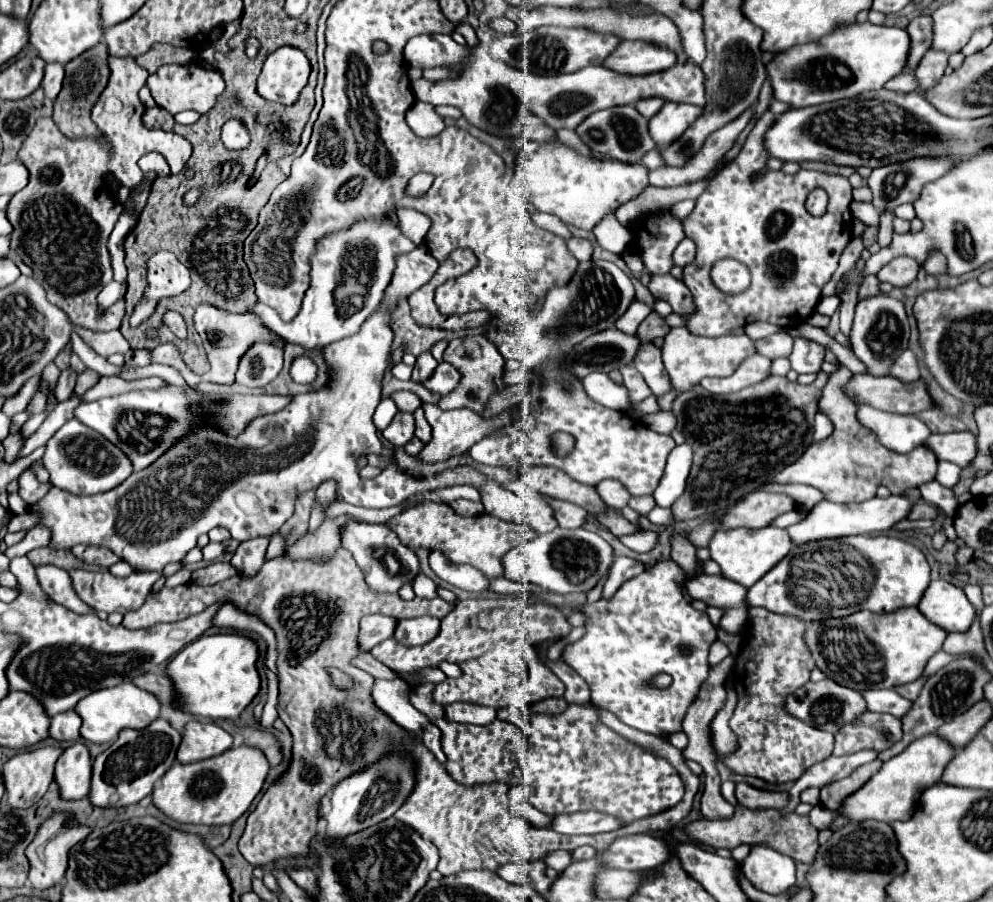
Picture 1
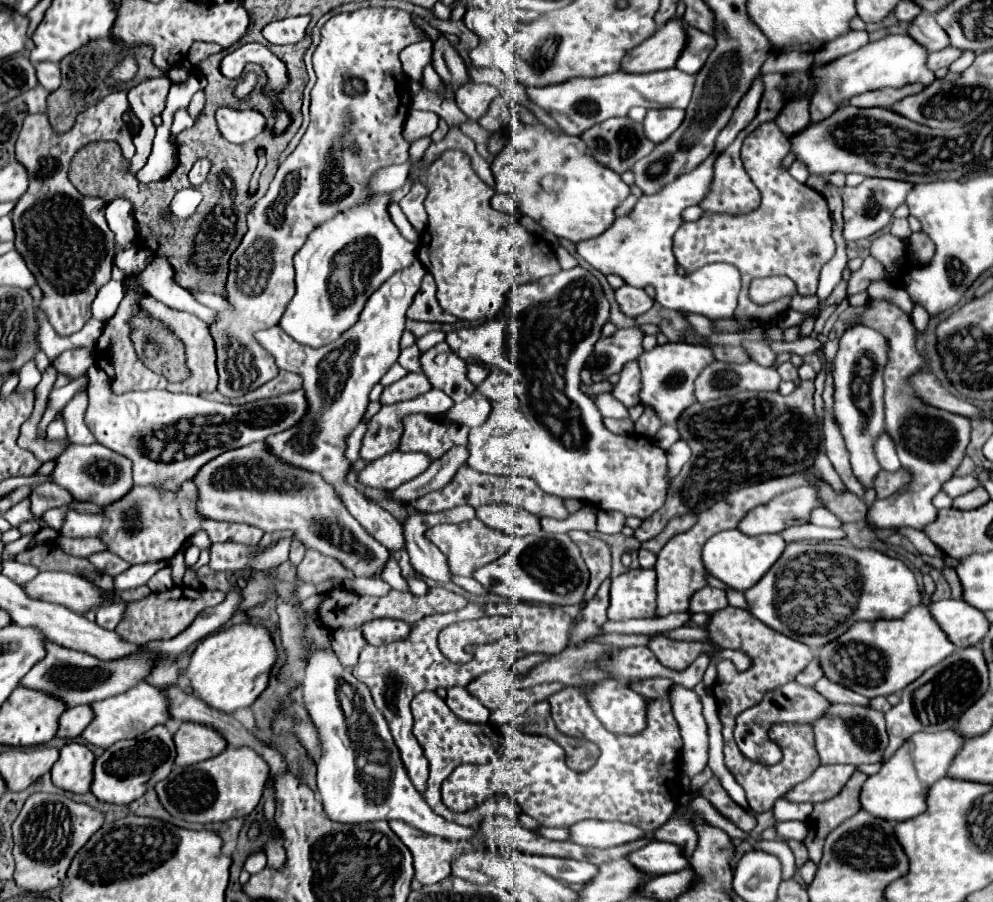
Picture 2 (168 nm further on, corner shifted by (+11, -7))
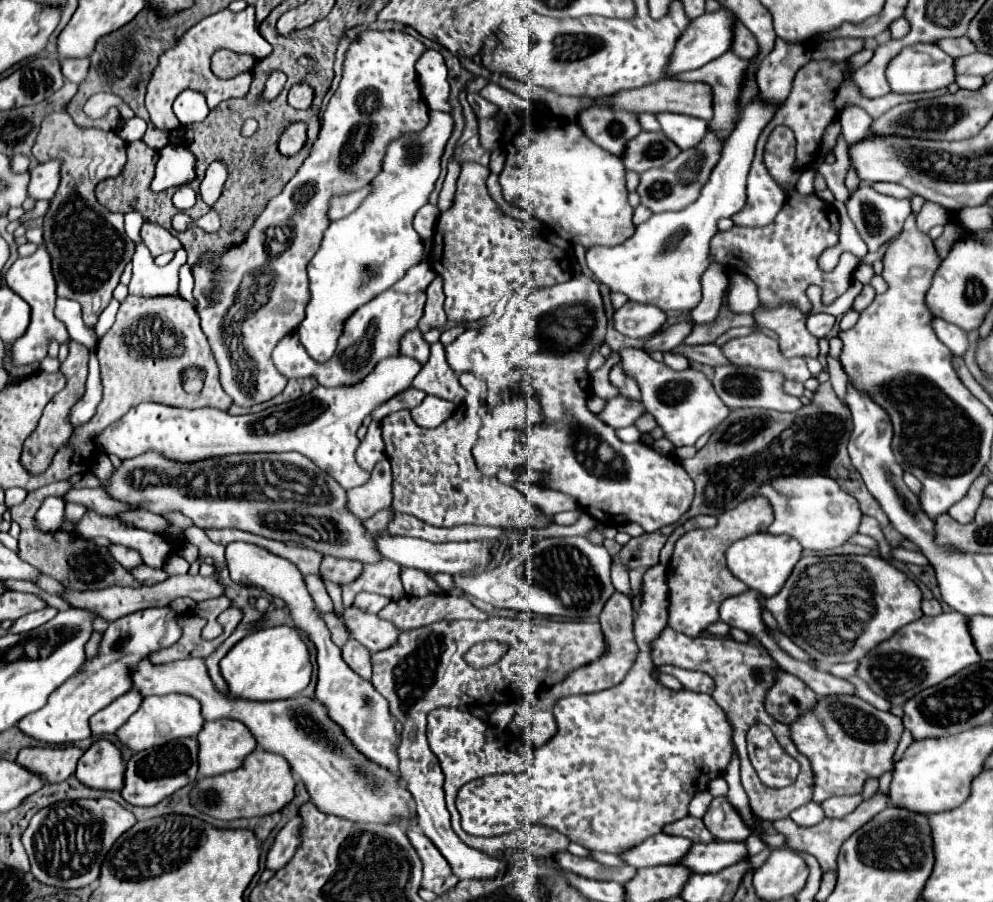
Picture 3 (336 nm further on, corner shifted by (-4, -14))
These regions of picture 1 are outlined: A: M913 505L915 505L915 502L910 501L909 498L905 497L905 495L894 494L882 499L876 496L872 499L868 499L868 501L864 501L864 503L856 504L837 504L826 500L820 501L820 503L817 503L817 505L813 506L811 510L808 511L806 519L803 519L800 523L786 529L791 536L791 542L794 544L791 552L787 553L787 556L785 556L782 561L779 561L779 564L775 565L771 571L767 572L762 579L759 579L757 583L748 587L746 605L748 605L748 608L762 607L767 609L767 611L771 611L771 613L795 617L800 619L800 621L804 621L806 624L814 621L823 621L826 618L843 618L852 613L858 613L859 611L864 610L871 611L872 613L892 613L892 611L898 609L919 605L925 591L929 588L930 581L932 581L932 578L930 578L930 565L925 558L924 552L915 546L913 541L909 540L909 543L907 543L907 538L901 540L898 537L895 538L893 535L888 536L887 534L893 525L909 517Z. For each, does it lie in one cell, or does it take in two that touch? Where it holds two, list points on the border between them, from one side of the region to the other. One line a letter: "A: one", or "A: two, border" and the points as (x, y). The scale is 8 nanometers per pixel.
A: two, border (886, 533), (847, 535), (794, 544)

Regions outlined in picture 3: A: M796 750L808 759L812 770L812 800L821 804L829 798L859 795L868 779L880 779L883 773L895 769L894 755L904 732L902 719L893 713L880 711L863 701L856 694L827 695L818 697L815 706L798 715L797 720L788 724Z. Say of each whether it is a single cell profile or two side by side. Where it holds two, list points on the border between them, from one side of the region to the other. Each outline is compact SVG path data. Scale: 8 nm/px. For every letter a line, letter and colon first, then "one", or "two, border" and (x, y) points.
A: one

